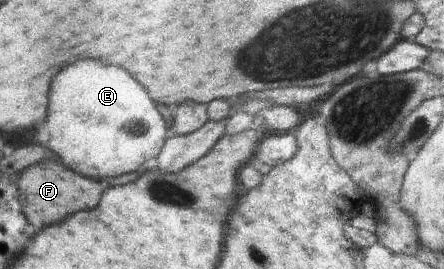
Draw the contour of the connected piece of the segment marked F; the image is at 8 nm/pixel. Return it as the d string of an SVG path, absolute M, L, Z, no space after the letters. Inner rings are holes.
M42 160L29 165L20 172L16 185L22 194L22 213L37 231L55 220L63 220L63 216L71 212L95 208L103 194L103 186L99 182L93 182L85 176L79 176L77 172L71 172L55 160Z

